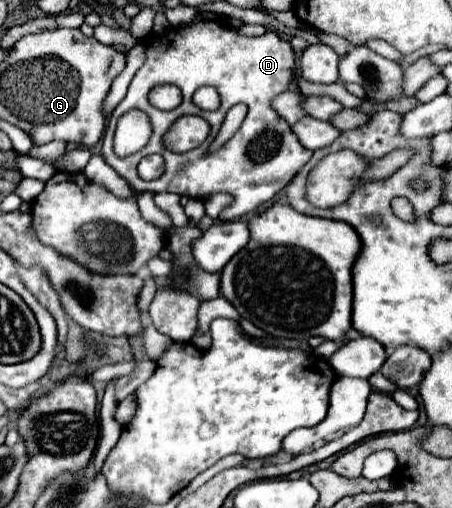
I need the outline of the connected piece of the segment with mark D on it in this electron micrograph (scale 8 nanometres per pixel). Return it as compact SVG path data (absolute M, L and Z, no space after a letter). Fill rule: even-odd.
M210 19L210 23L200 21L196 25L168 27L162 33L150 33L150 37L146 39L146 61L136 71L126 97L118 103L118 107L112 111L108 119L104 131L102 157L138 193L170 191L186 195L190 199L206 199L214 193L228 193L232 195L234 201L226 209L222 209L220 221L242 219L244 215L256 211L260 205L270 201L278 191L282 191L288 185L288 181L300 171L300 167L306 165L306 161L312 157L312 151L298 143L298 137L292 133L290 125L286 125L284 119L272 109L272 99L288 89L288 85L294 81L294 73L296 73L296 55L290 43L280 35L276 35L274 31L266 31L260 37L246 37L230 25L218 23L218 19ZM156 83L174 83L184 95L182 103L172 111L162 111L150 105L148 93L156 87ZM204 85L212 85L218 89L222 97L222 105L218 111L202 111L192 103L194 91ZM236 103L244 103L248 107L248 115L242 127L218 151L210 153L208 151L210 143L218 135L228 109L234 107ZM130 109L142 109L148 113L154 125L154 135L142 151L122 159L116 157L116 153L112 151L112 137L118 117ZM184 115L204 117L210 123L212 131L198 149L192 149L188 153L172 153L164 147L162 137L172 127L172 123ZM150 153L160 153L164 157L166 171L156 181L142 181L138 177L138 163L142 157Z

